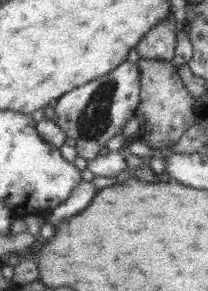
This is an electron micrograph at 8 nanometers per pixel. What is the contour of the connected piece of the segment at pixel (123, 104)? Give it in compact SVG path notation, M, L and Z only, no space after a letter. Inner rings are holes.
M126 60L120 65L120 67L109 72L109 75L103 76L100 79L94 79L92 83L85 84L67 92L67 94L64 94L56 102L56 106L54 107L55 113L51 120L56 122L70 138L76 141L75 149L77 150L77 154L87 160L87 162L96 159L99 156L99 152L107 146L107 142L113 136L121 134L123 128L127 126L127 122L139 112L142 80L144 79L141 68L137 63L129 62L129 60Z

